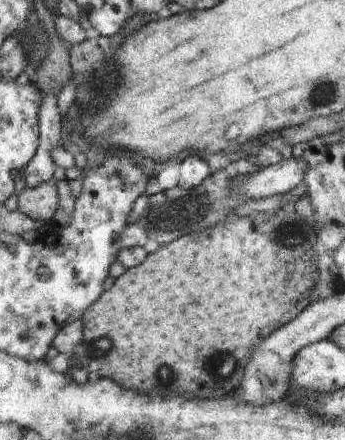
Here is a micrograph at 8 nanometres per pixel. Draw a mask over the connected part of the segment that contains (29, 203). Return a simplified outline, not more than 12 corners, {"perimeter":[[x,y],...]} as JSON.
{"perimeter":[[55,179],[19,195],[18,210],[46,224],[58,208]]}

